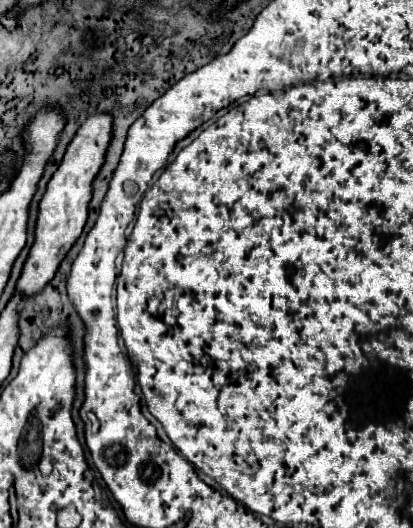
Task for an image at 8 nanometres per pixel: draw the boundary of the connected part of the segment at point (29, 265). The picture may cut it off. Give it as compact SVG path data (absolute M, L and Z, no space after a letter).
M98 112L92 114L88 122L84 122L78 128L76 136L68 144L64 160L56 170L56 174L52 176L52 180L48 182L48 190L40 202L36 238L16 286L16 290L24 298L40 292L54 278L62 258L80 238L90 212L88 204L92 200L92 180L96 178L96 172L100 172L100 164L104 164L104 152L108 152L108 140L112 140L112 118L108 116L108 112Z

